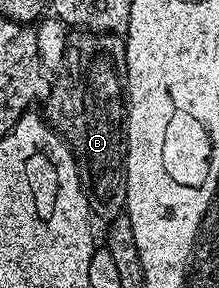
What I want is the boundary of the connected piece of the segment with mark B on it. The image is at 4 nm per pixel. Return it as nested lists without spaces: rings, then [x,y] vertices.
[[[86,32],[69,35],[66,55],[56,71],[56,77],[44,99],[45,121],[51,130],[70,148],[70,155],[78,166],[82,190],[90,205],[91,215],[103,224],[109,224],[123,217],[126,209],[126,111],[124,101],[124,70],[120,60],[126,57],[126,47],[117,37],[99,36]]]

